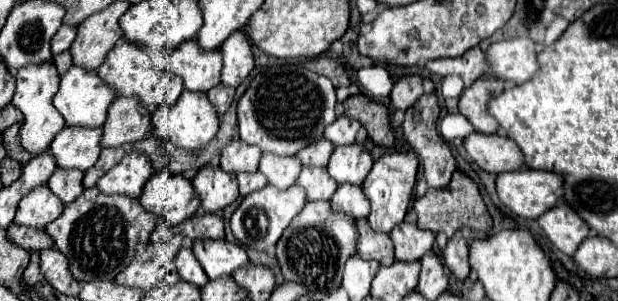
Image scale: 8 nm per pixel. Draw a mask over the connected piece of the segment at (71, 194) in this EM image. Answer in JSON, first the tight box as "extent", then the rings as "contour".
{"extent":[49,171,83,205],"contour":[[[55,171],[49,179],[49,189],[63,201],[63,205],[73,203],[83,193],[83,171]]]}

